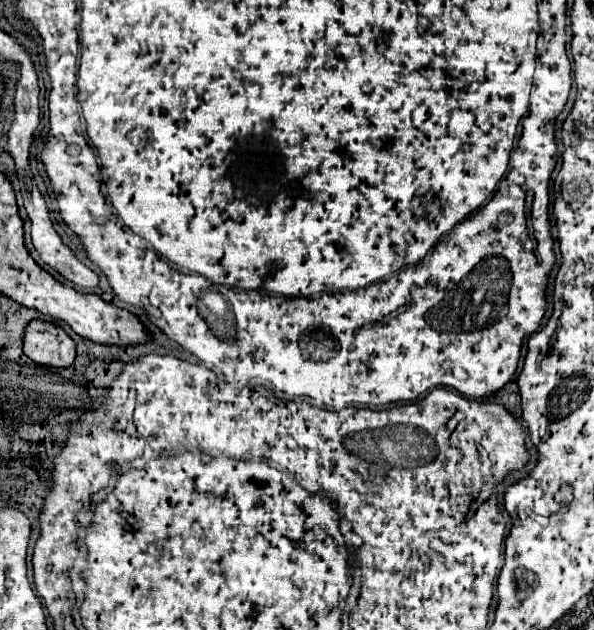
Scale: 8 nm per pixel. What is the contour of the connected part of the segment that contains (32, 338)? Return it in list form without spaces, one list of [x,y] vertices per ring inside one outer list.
[[[32,319],[26,325],[22,349],[32,361],[50,367],[70,367],[76,357],[76,343],[70,335],[44,319]]]

